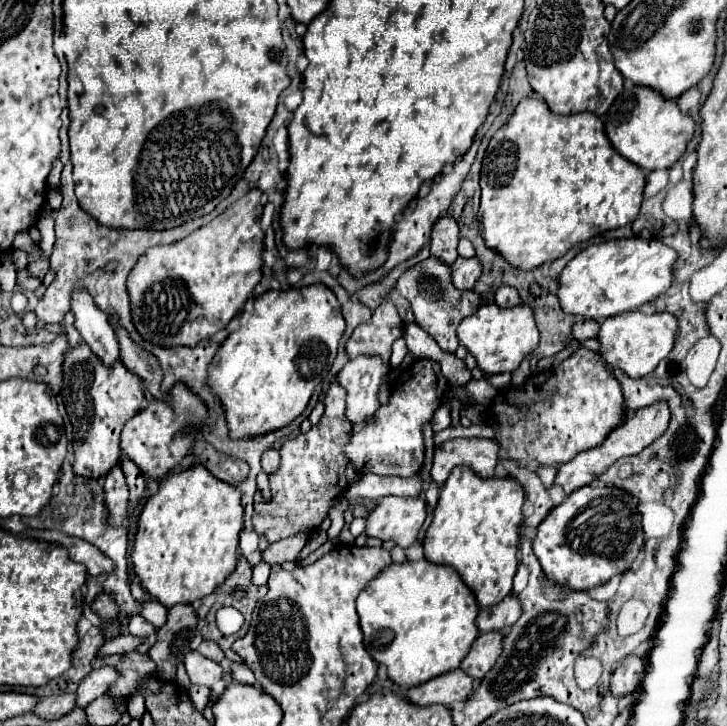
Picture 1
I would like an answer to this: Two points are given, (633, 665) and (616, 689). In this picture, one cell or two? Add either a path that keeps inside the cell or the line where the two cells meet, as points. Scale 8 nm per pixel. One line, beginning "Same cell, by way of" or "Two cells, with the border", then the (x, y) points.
Same cell, by way of (624, 679)

